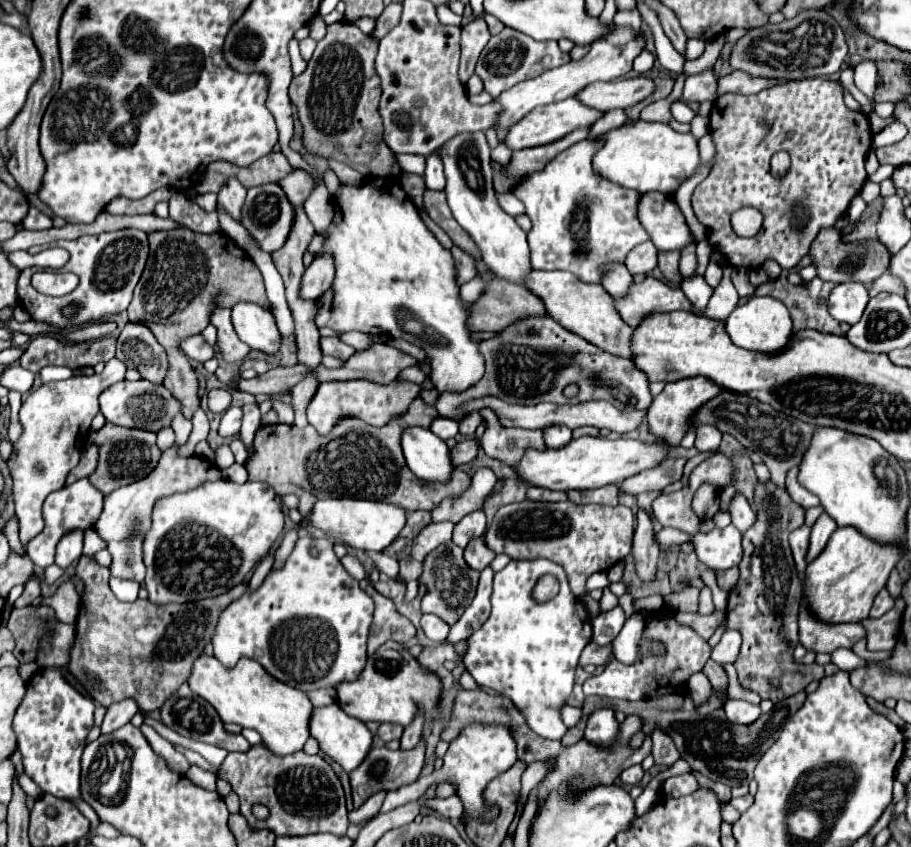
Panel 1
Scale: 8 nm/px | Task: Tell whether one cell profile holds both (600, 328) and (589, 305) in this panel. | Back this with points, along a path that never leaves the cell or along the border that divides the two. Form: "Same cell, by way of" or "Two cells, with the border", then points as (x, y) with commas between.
Same cell, by way of (595, 317)

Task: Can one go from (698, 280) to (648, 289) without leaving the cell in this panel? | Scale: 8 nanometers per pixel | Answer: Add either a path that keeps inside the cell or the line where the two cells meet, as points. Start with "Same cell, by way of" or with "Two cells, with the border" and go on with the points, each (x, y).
Two cells, with the border (681, 286), (684, 295), (686, 295), (686, 297), (692, 302), (692, 305), (694, 305), (697, 311)

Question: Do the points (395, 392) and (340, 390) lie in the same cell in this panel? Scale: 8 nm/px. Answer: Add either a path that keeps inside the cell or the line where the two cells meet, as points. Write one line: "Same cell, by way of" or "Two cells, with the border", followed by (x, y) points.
Same cell, by way of (367, 392)

